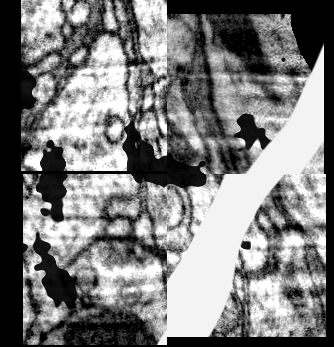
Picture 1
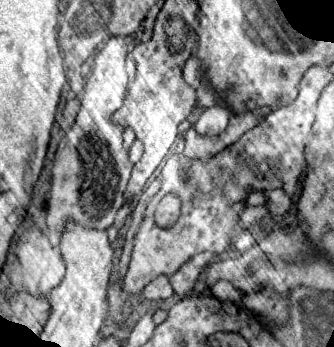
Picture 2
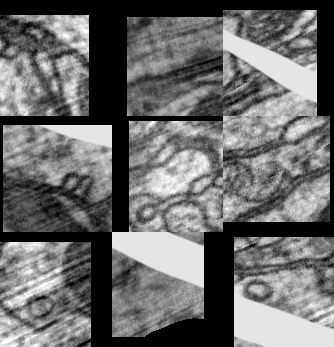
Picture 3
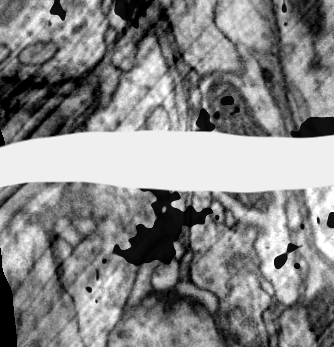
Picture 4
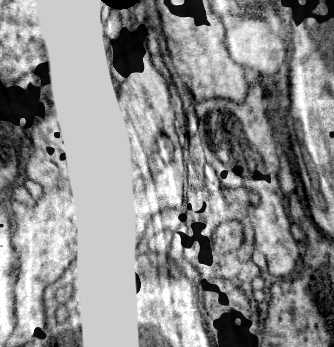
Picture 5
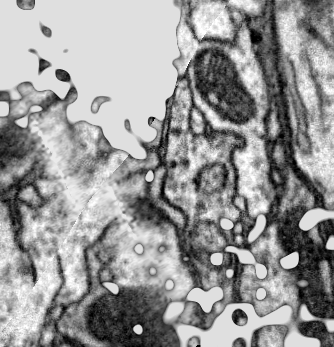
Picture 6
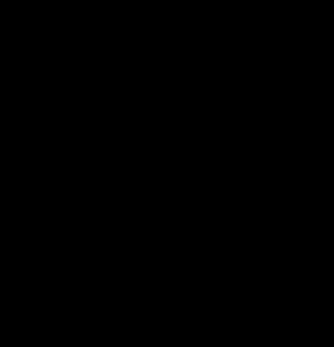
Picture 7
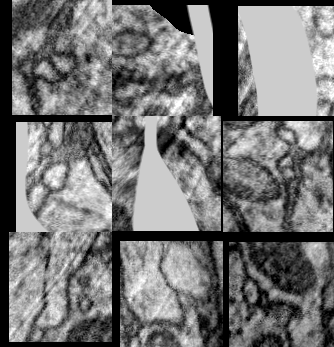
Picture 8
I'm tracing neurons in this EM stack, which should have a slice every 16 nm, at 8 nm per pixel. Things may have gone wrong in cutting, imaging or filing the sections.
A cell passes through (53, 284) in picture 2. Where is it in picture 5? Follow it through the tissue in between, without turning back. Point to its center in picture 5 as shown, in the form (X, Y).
(252, 43)

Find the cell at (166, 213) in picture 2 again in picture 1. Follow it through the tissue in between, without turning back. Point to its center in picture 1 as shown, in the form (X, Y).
(115, 129)

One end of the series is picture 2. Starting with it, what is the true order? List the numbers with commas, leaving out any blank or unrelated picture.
2, 4, 8, 6, 5, 1, 3

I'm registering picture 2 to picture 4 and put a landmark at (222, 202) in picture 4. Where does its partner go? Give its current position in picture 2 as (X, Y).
(125, 157)

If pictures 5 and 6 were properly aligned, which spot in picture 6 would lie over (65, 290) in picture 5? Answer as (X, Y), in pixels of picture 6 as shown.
(107, 251)

